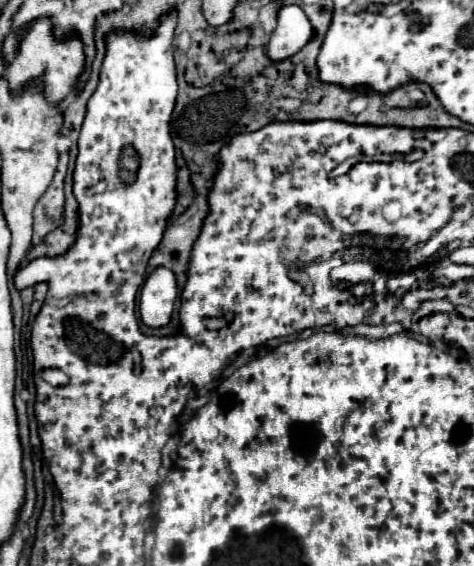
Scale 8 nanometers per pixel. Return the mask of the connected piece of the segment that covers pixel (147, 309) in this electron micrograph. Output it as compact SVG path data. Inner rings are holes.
M165 267L155 269L147 277L139 297L139 313L143 323L149 327L165 327L171 321L175 299L177 299L175 275Z

